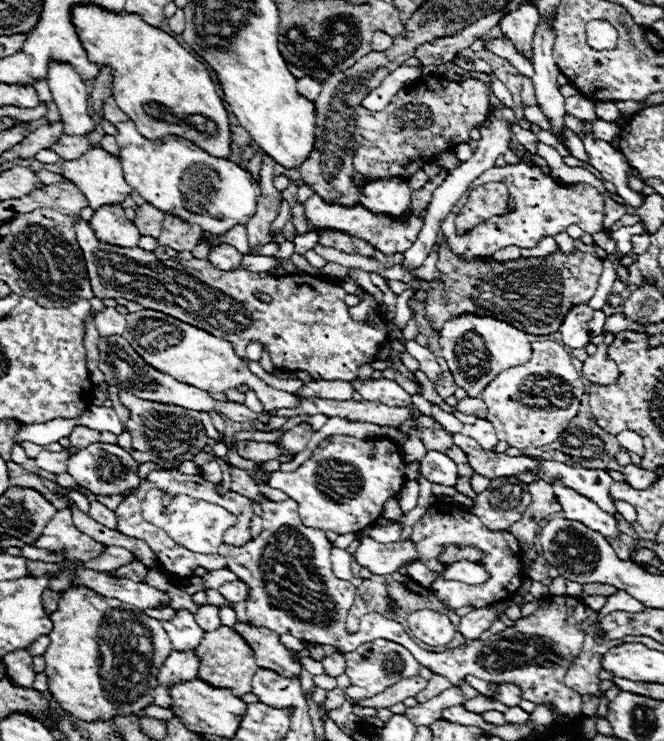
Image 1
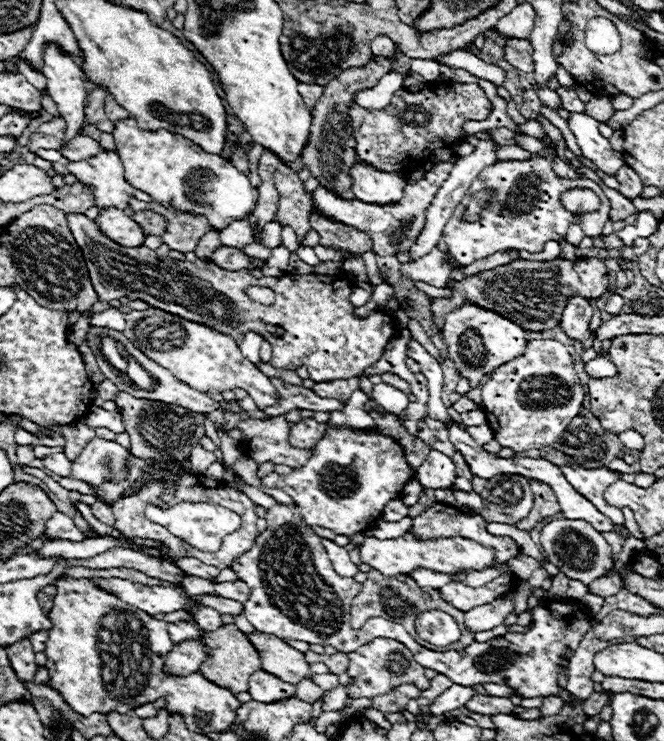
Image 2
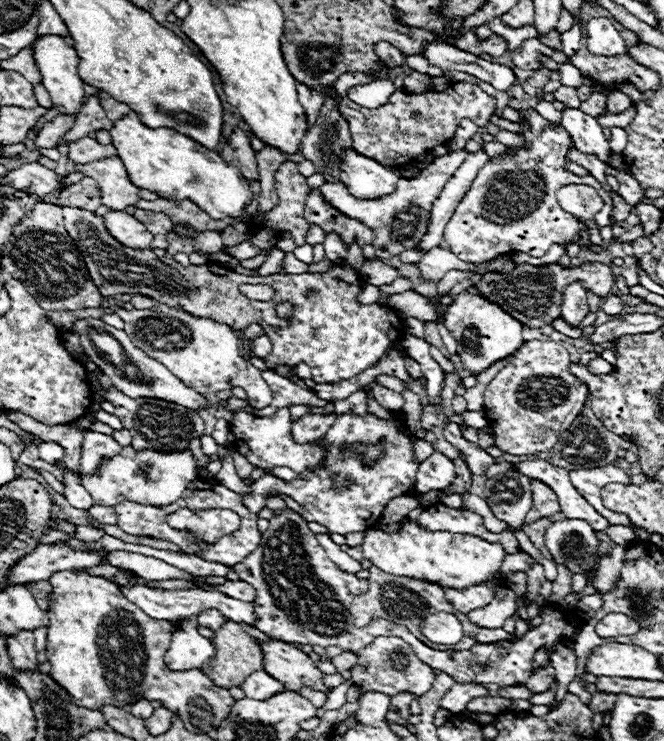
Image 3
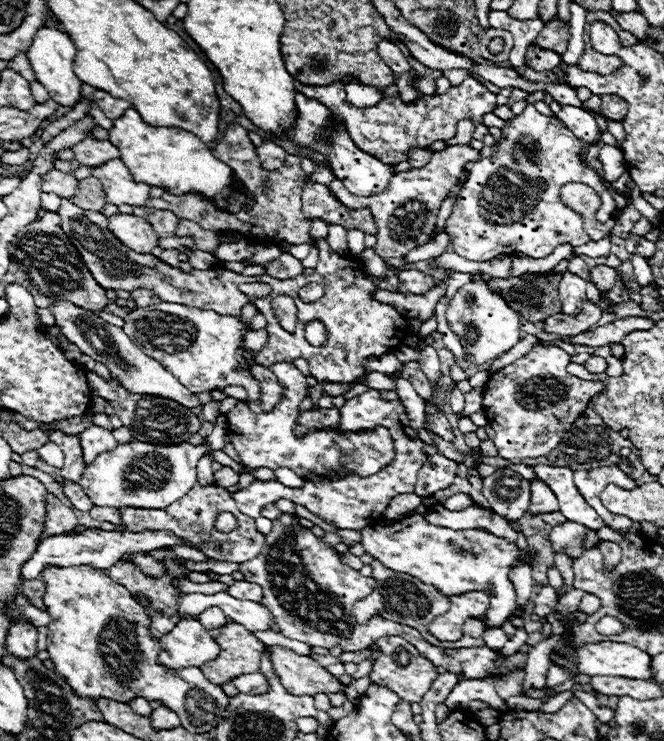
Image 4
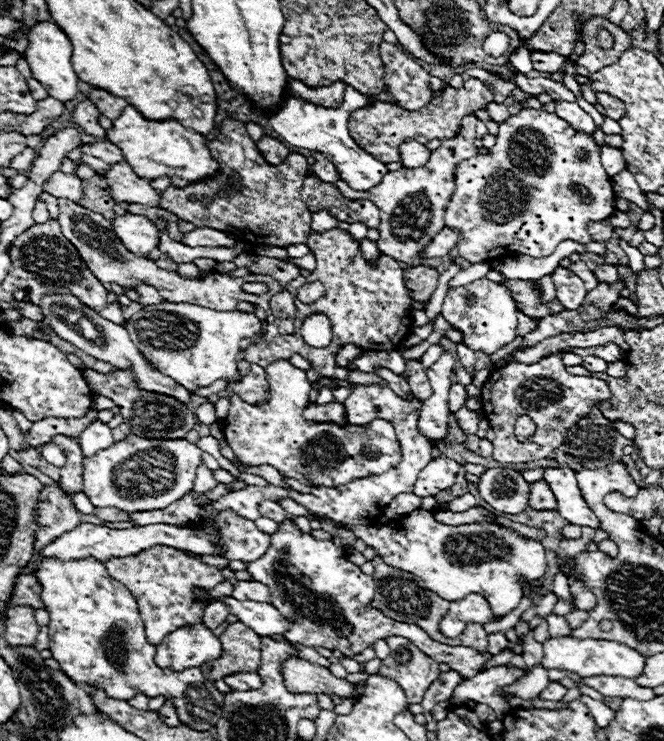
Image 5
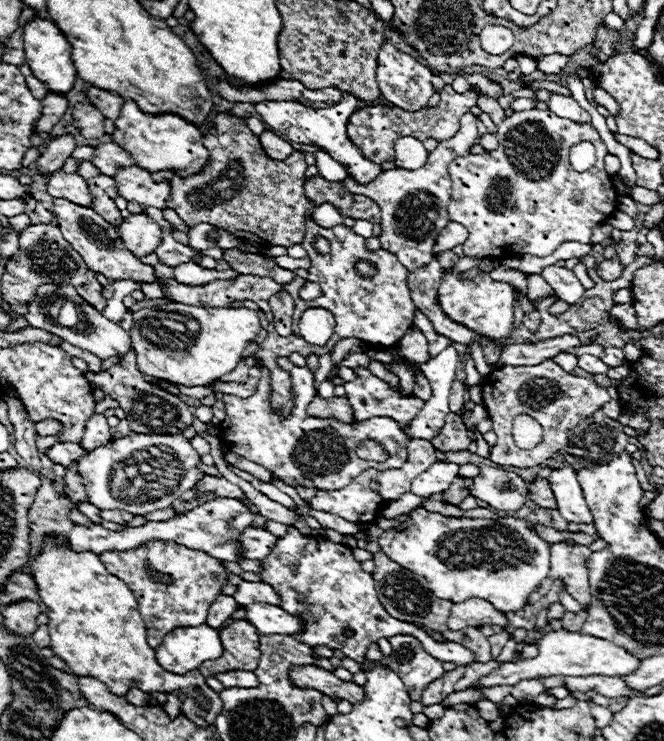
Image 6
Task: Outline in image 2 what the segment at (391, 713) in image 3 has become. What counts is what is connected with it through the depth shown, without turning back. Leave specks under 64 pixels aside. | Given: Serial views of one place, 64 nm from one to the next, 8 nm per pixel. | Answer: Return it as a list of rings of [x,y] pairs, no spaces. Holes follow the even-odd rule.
[[[404,684],[404,686],[398,686],[396,690],[390,690],[382,696],[376,696],[376,698],[370,698],[370,706],[378,708],[380,712],[398,712],[400,708],[406,706],[406,702],[410,698],[416,698],[420,692],[414,684]]]

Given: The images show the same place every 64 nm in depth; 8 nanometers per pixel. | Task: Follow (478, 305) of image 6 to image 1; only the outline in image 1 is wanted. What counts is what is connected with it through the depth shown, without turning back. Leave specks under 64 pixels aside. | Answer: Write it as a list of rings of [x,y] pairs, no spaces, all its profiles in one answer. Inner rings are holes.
[[[472,314],[448,320],[444,328],[438,332],[438,338],[440,338],[440,356],[448,362],[454,384],[458,388],[464,388],[470,398],[478,398],[482,390],[502,370],[520,366],[528,362],[532,356],[532,346],[526,332],[520,332],[500,320],[472,316]]]

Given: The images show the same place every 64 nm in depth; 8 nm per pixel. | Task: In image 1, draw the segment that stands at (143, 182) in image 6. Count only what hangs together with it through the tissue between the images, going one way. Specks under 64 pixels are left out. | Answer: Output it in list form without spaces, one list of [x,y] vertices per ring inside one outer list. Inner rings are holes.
[[[92,148],[88,152],[84,152],[84,156],[80,156],[76,160],[66,160],[60,168],[62,168],[62,176],[68,182],[78,186],[78,190],[86,196],[90,208],[94,208],[94,210],[100,208],[100,204],[120,204],[128,194],[132,194],[132,188],[124,180],[120,160],[110,156],[102,148]]]

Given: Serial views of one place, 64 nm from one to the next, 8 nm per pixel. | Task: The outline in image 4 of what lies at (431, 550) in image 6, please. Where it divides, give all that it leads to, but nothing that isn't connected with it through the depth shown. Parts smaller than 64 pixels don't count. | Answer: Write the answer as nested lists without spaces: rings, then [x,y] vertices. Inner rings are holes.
[[[412,514],[402,522],[394,522],[388,526],[362,528],[360,534],[365,552],[382,566],[432,584],[444,596],[464,594],[468,590],[488,592],[492,598],[491,608],[484,614],[484,623],[487,626],[500,628],[502,622],[508,620],[508,616],[516,610],[516,592],[508,580],[510,564],[516,558],[520,558],[524,564],[530,564],[530,558],[524,558],[516,544],[508,544],[506,540],[480,530],[452,532],[448,528],[434,528],[420,514]]]

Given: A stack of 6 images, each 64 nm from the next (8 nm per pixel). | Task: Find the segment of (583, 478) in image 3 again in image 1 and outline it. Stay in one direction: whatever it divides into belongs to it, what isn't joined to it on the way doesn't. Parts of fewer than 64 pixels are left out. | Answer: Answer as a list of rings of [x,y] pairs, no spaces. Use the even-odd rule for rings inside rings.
[[[544,460],[540,464],[538,472],[520,472],[516,474],[518,480],[522,480],[524,484],[536,482],[536,480],[544,480],[548,484],[552,484],[554,480],[560,480],[564,486],[580,492],[582,496],[588,496],[590,500],[596,500],[596,504],[600,504],[606,512],[616,512],[612,500],[610,500],[610,486],[614,484],[614,480],[610,478],[610,474],[606,470],[588,470],[588,468],[572,468],[566,466],[562,462],[552,462],[552,460]]]

